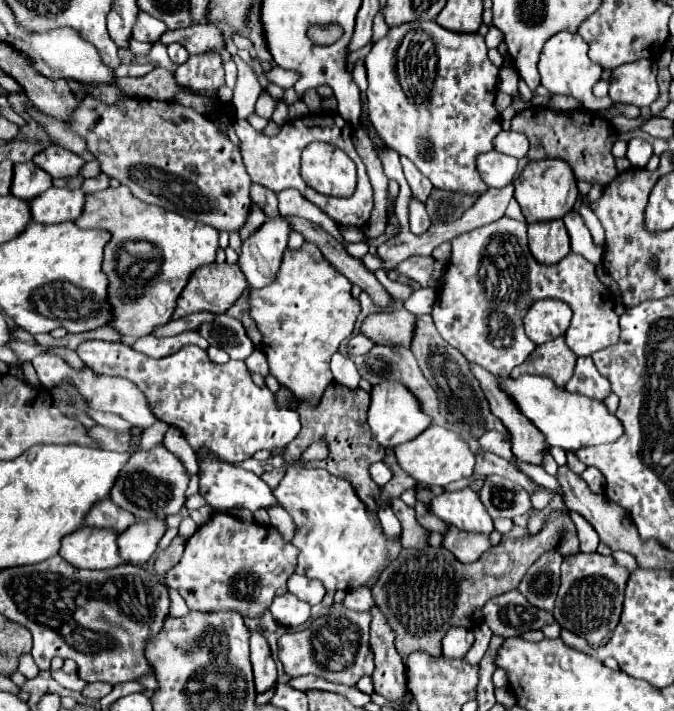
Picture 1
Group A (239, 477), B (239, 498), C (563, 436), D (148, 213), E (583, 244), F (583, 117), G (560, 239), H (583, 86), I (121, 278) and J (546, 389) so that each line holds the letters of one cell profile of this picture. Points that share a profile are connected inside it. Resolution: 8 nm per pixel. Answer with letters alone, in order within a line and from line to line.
A B
C J
D I
E
F
G
H

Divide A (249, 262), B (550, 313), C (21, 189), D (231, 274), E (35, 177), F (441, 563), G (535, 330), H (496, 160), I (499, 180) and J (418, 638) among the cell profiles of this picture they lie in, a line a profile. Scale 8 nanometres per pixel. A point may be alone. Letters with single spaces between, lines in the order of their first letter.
A
B G
C E
D
F J
H I

